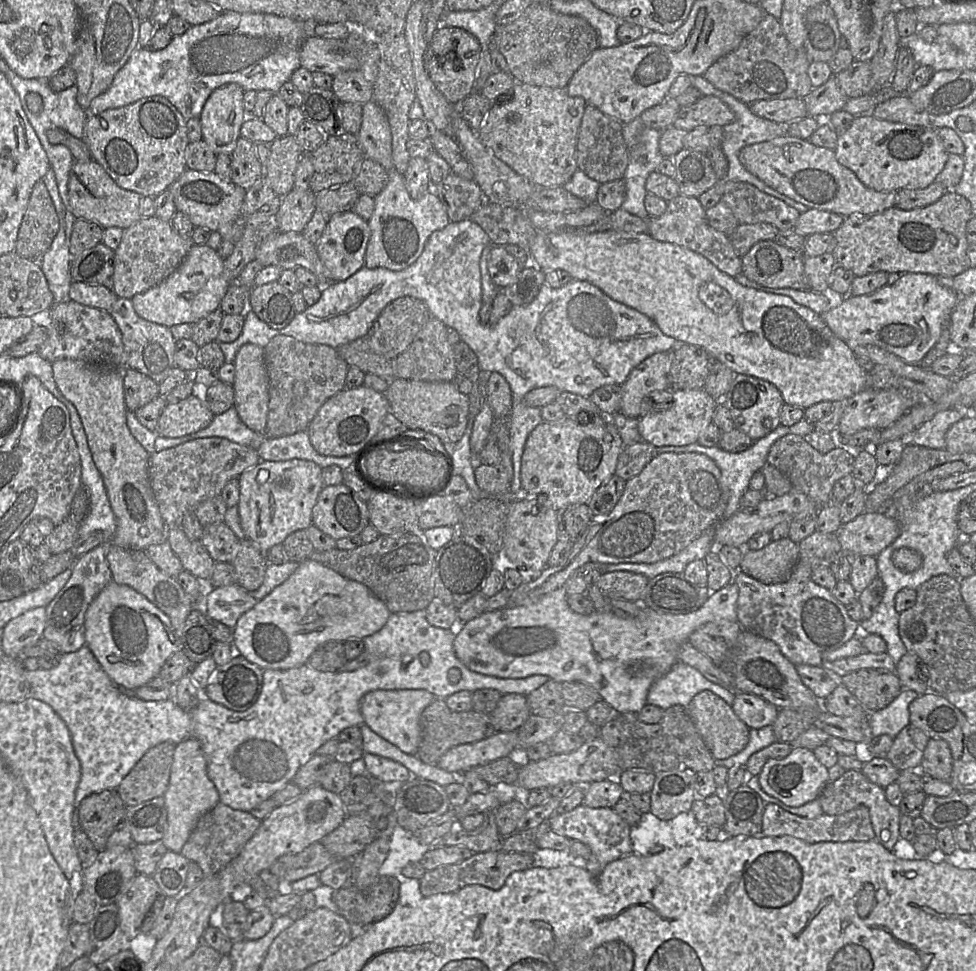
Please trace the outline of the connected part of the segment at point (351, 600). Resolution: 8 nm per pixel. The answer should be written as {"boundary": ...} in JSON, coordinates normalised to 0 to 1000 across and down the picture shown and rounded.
{"boundary":[[[314,576],[301,590],[248,632],[239,647],[242,674],[267,689],[297,689],[314,684],[323,668],[339,659],[374,657],[388,650],[401,630],[373,601]]]}

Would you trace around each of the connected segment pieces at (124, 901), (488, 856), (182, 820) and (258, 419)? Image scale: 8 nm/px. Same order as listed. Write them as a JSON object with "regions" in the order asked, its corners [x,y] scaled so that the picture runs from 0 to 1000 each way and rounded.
{"regions":[[[[142,900],[120,928],[124,956],[132,968],[144,961],[145,951],[159,927],[167,923],[156,902]]],[[[514,874],[485,878],[482,884],[470,889],[454,891],[445,896],[436,897],[429,905],[430,919],[434,924],[440,924],[450,920],[463,920],[481,911],[494,911],[505,917],[511,917],[523,900],[545,893],[546,888],[546,880],[518,877]]],[[[193,760],[180,767],[173,809],[167,819],[171,833],[171,854],[166,863],[170,873],[184,878],[204,843],[224,826],[224,817],[213,799],[212,784],[205,764]]],[[[253,353],[241,370],[240,420],[247,434],[257,443],[270,443],[276,415],[276,387],[270,373],[270,358]]]]}

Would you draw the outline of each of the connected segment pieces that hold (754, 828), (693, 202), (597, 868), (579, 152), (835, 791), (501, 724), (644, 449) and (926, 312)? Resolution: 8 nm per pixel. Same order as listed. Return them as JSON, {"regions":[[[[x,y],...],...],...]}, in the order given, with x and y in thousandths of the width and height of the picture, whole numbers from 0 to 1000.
{"regions":[[[[765,808],[748,813],[741,824],[744,846],[741,854],[749,861],[779,861],[785,826]]],[[[696,201],[683,207],[683,215],[677,222],[662,225],[664,241],[674,248],[694,251],[719,263],[750,285],[760,282],[759,265],[754,262],[746,243],[725,231],[722,218],[715,204]]],[[[595,828],[580,837],[569,836],[563,842],[563,849],[568,858],[594,866],[605,873],[607,881],[601,886],[599,895],[609,903],[613,902],[623,889],[648,878],[647,852],[629,832],[606,832]]],[[[600,108],[590,147],[591,173],[615,189],[635,185],[644,168],[643,153],[637,139],[637,127]]],[[[867,793],[863,799],[848,806],[842,813],[838,824],[844,837],[849,839],[860,839],[869,836],[881,829],[885,829],[890,834],[897,864],[910,875],[915,874],[922,864],[921,846],[923,835],[921,830],[916,830],[910,826],[906,812],[892,805],[881,793]]],[[[522,714],[514,716],[508,729],[501,736],[509,754],[520,754],[531,752],[544,735],[539,717]]],[[[661,454],[639,459],[633,471],[630,489],[639,495],[653,490],[674,469],[673,461]]],[[[926,281],[914,292],[884,304],[866,305],[861,314],[841,325],[851,341],[871,357],[879,354],[895,354],[918,366],[927,373],[944,375],[951,361],[962,350],[967,336],[972,338],[972,326],[984,304],[974,297],[964,294],[960,285],[947,281]]]]}

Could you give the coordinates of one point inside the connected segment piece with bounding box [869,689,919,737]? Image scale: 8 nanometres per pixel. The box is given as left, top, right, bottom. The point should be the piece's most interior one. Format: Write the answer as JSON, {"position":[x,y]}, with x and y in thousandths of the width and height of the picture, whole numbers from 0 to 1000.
{"position":[912,742]}

